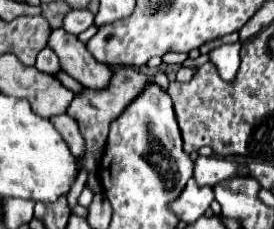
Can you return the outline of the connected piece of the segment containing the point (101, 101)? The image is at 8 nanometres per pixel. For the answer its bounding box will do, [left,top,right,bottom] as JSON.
[66,67,149,173]

